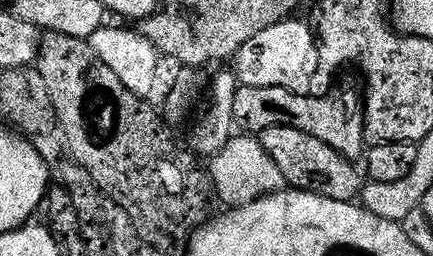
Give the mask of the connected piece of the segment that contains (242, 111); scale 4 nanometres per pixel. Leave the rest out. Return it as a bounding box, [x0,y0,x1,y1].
[234,86,365,162]

